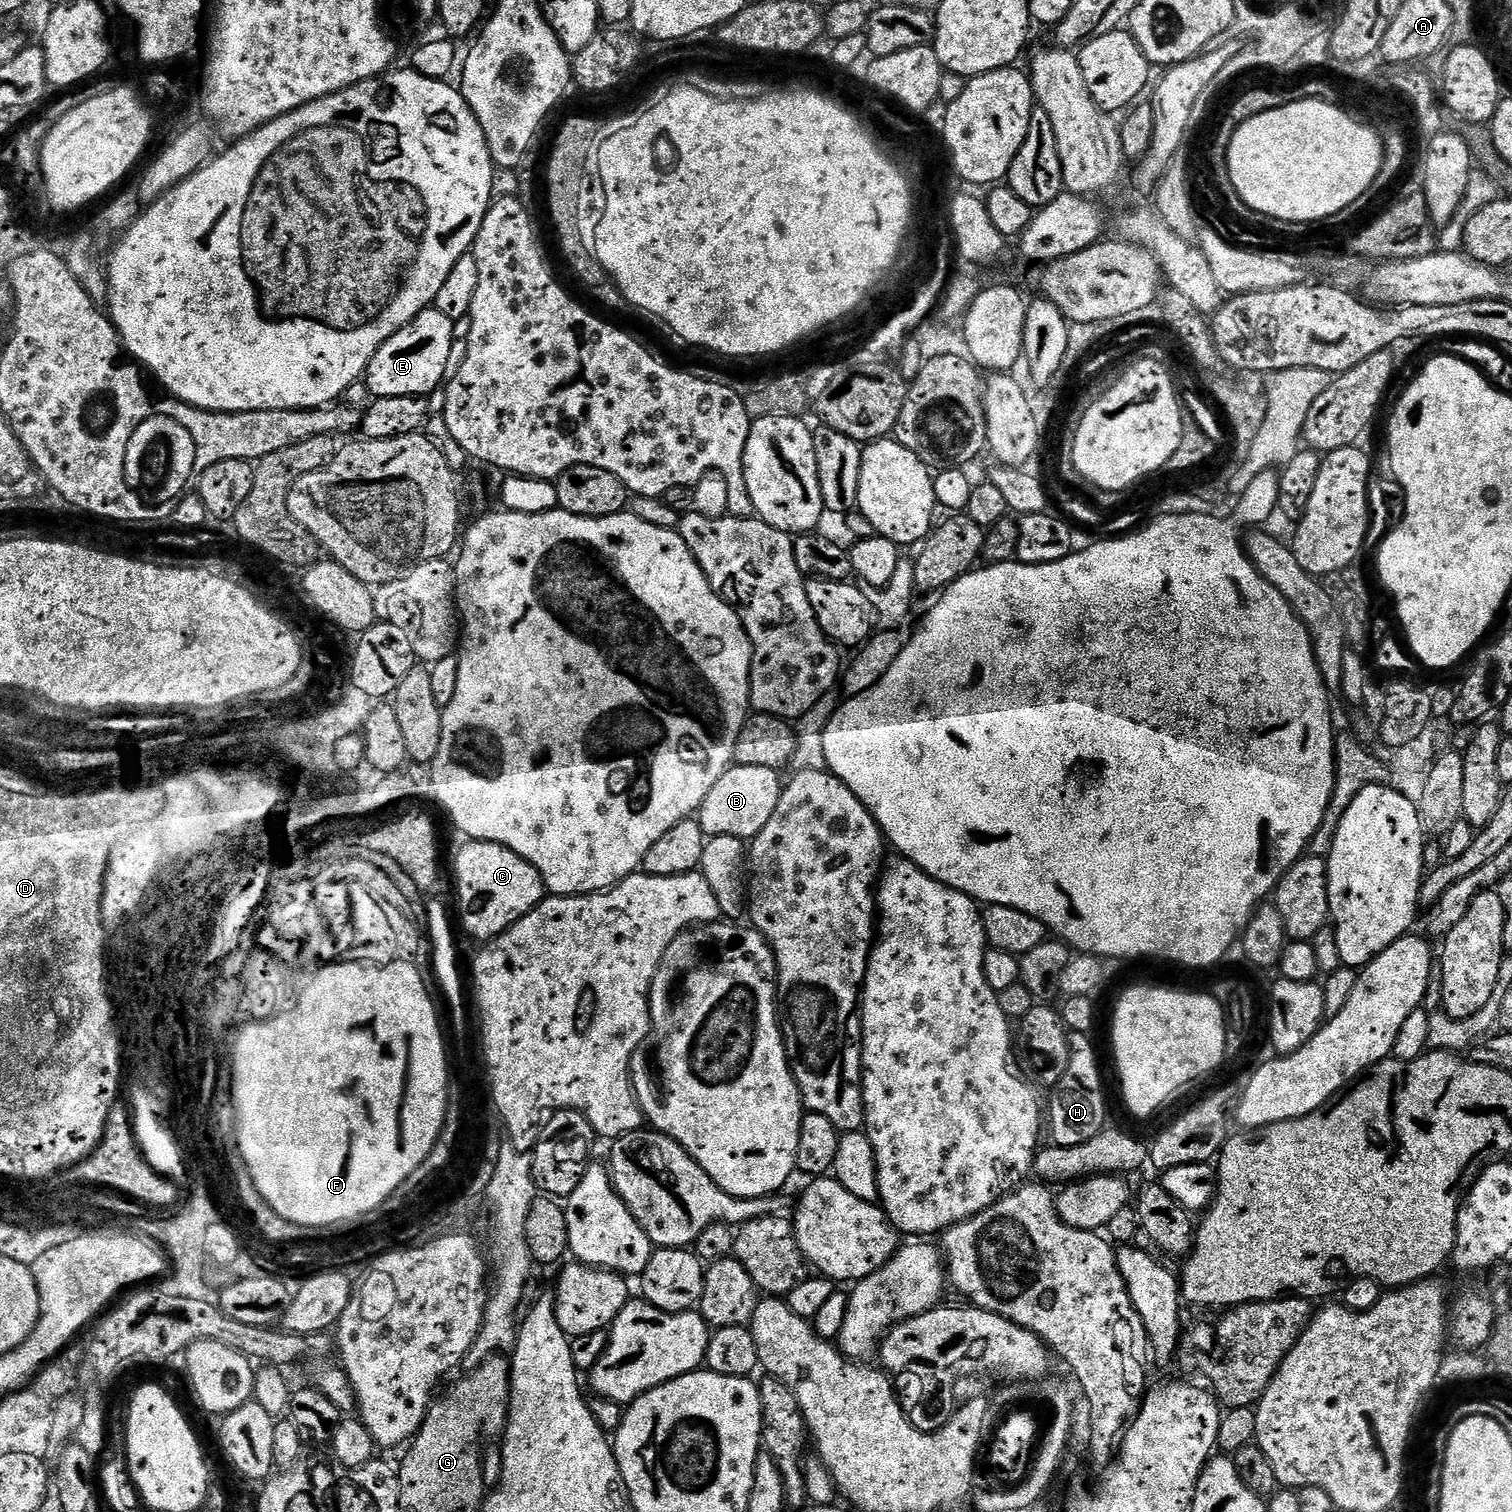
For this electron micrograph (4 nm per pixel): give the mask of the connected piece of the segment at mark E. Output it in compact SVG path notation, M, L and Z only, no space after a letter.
M429 306L419 312L412 323L394 333L368 363L366 383L373 397L427 397L435 388L441 387L453 363L452 328L454 322L446 318L446 314Z

